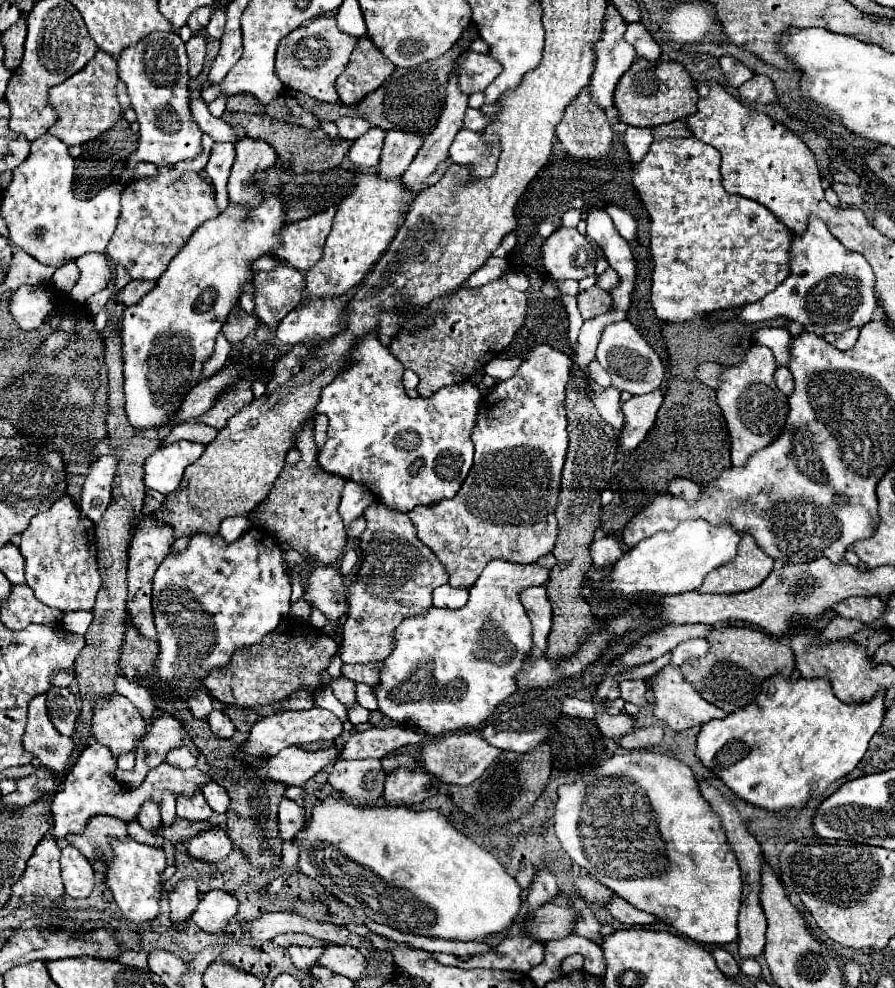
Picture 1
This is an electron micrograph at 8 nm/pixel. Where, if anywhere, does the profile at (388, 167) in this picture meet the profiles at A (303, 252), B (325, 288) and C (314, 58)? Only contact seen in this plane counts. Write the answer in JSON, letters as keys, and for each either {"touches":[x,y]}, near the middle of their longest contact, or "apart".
{"A":"apart","B":{"touches":[385,178]},"C":"apart"}

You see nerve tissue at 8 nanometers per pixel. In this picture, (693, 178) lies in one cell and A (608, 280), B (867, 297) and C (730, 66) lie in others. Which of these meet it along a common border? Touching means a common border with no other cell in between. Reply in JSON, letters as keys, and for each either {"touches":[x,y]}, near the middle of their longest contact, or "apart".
{"A":"apart","B":{"touches":[781,281]},"C":"apart"}

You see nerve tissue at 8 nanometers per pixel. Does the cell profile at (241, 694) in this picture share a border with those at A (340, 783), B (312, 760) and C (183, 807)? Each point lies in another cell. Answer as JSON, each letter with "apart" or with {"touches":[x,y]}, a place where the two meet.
{"A":"apart","B":"apart","C":"apart"}

